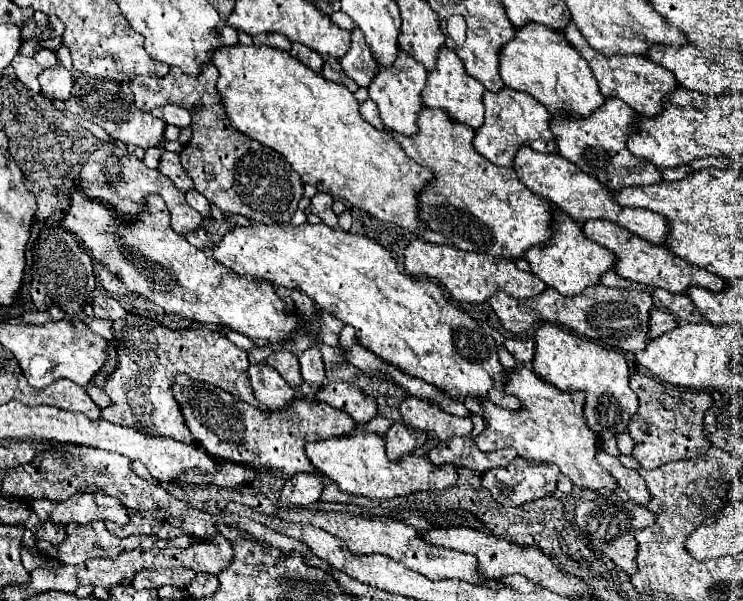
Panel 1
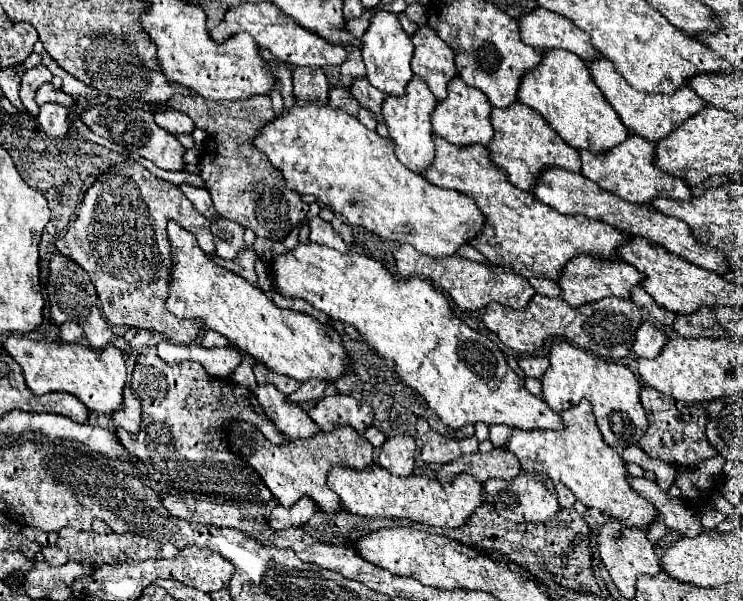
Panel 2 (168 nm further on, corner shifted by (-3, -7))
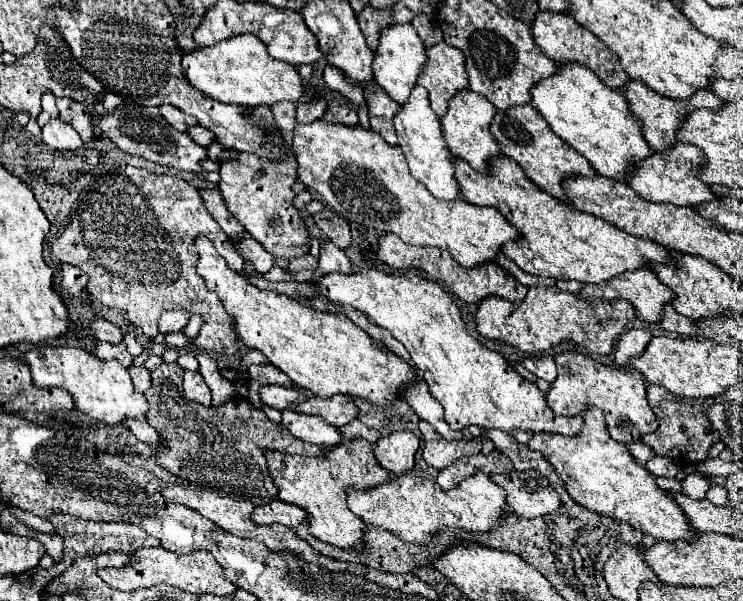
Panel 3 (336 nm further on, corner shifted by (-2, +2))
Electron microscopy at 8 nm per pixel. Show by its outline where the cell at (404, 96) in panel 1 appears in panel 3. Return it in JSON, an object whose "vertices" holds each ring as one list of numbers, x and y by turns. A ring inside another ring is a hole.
{"vertices":[[416,85,404,105,400,105,400,113,394,115,394,127,398,133,398,147,406,157,410,173,428,187,432,195,438,199,456,199,458,197,458,183,454,179,454,167,450,163,450,151,442,139,442,129,438,115,432,111,428,103,428,91]]}

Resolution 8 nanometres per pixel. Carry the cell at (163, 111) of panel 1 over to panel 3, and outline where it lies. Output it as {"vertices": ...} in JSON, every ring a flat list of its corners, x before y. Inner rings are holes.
{"vertices":[[162,105,160,107,160,113,178,131,186,131,190,125,196,125,198,123,196,117,190,117,184,111,180,111,178,107,172,107,172,105]]}

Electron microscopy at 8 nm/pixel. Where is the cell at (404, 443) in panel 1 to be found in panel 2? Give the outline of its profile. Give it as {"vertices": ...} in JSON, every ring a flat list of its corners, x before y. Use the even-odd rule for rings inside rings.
{"vertices":[[393,436,379,448,377,464,395,476,411,476,415,460,415,440,411,436]]}

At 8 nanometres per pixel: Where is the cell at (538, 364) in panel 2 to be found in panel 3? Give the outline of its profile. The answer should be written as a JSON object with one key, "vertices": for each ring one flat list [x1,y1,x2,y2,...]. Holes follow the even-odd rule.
{"vertices":[[526,357,522,359,522,365,536,377,546,379,548,383,556,379,556,365,552,357]]}

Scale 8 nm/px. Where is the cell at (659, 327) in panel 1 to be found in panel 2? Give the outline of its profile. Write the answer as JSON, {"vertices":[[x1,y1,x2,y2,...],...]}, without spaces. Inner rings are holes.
{"vertices":[[643,322,635,334,635,344,633,344,633,352,639,358,653,358,661,352,661,348,665,346,667,336,663,334,661,328,657,328,651,322]]}

